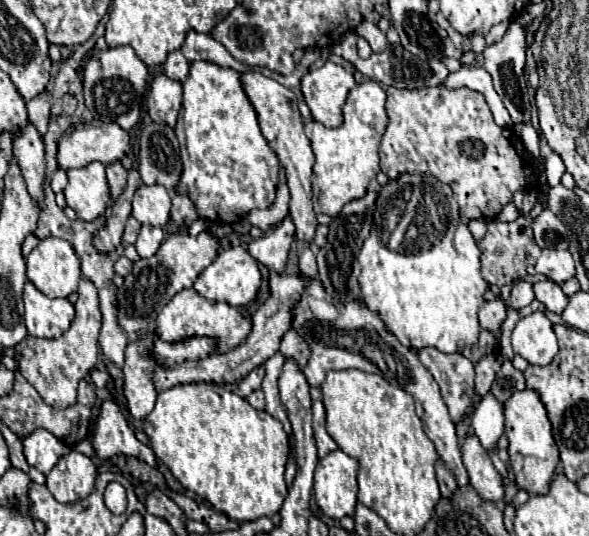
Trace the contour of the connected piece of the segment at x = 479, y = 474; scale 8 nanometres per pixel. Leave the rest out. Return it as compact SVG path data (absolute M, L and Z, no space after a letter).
M476 434L466 436L462 442L462 462L468 470L470 484L484 500L500 500L504 496L500 474L496 472L488 452L482 448Z

